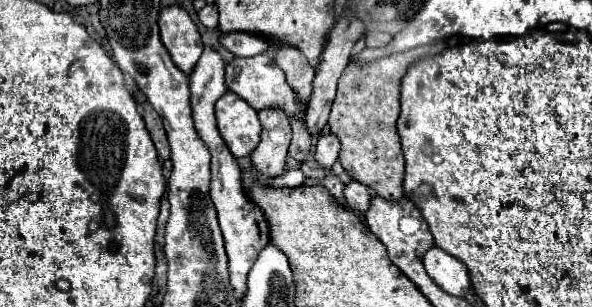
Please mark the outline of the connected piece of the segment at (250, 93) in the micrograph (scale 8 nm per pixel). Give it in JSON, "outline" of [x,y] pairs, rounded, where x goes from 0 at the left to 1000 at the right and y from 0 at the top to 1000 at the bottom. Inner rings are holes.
{"outline":[[[438,176],[438,182],[424,182],[424,189],[397,189],[380,215],[380,274],[390,300],[397,300],[400,313],[407,313],[417,339],[424,339],[431,358],[441,352],[481,352],[481,365],[512,397],[515,384],[515,345],[505,339],[498,300],[488,287],[488,274],[481,267],[481,241],[478,228],[451,182],[451,176]]]}

